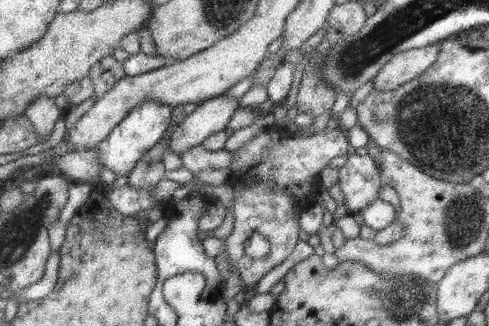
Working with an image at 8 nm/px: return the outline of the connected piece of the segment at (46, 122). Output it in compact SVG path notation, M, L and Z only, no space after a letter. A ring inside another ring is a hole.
M46 94L36 96L22 112L33 125L38 139L36 144L43 142L49 136L53 123L58 119L59 108L53 98Z

